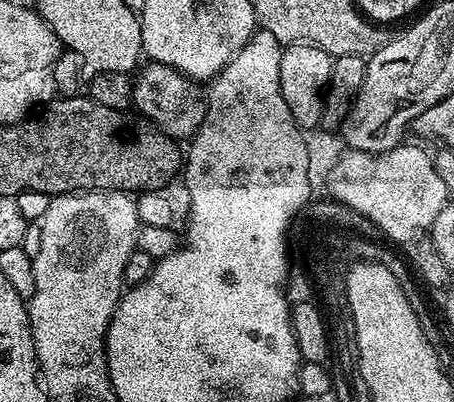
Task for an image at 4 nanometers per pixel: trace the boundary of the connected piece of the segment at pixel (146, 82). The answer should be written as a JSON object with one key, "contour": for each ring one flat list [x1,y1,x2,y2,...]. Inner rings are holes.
{"contour":[[152,62,146,63,146,68,140,69,141,77,136,77,133,86,133,108,149,123,155,124,160,132,165,132,168,136,173,137,178,142,188,141,194,137,203,126,203,118,206,110,206,97,203,95,196,83,190,80,183,73,175,71,173,68,167,67,165,64,155,64]]}

